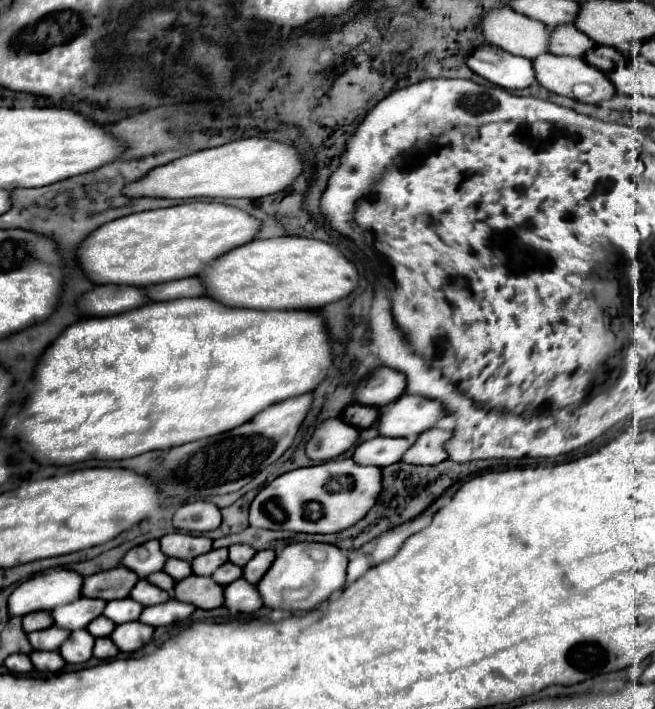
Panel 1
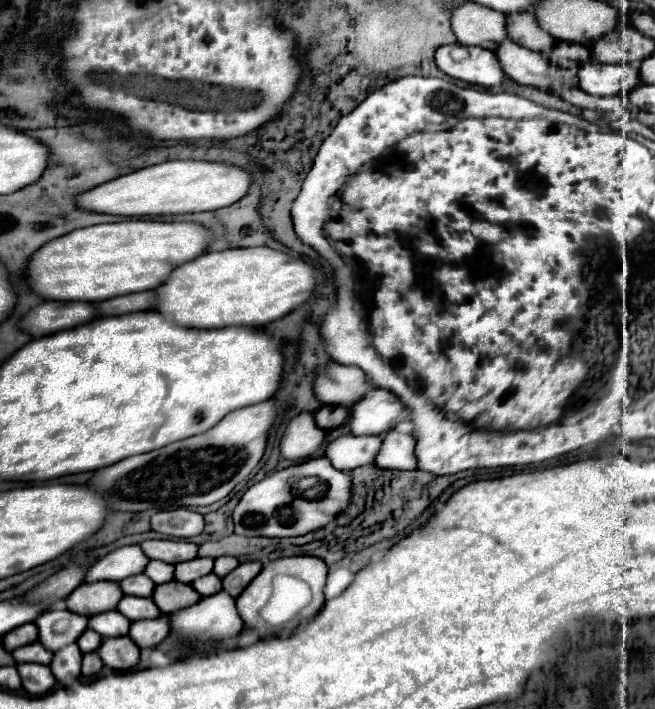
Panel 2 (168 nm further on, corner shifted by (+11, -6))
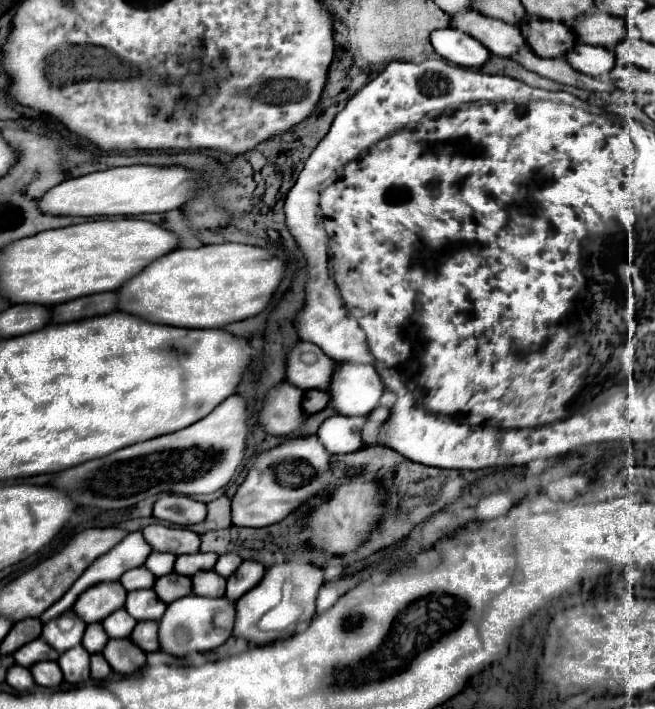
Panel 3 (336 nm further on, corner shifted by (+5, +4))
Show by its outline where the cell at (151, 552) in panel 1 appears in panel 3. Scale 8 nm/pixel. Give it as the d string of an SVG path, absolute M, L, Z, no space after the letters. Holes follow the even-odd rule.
M131 532L127 534L117 546L113 546L107 554L99 556L85 572L83 576L67 590L67 594L57 600L43 616L41 622L47 622L47 618L57 618L63 612L69 612L75 598L87 590L87 586L93 586L95 582L113 582L119 580L123 572L143 566L147 556L151 554L151 546L145 542L141 532Z

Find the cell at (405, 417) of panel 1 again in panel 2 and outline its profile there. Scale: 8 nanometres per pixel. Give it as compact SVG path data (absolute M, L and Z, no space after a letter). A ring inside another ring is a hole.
M373 388L373 392L365 396L365 400L359 400L349 408L347 424L351 428L351 434L355 436L379 436L397 424L401 412L405 412L405 406L401 404L401 400L397 400L393 392Z

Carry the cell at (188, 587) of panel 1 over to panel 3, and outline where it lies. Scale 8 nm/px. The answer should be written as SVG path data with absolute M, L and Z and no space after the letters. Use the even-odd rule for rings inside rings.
M171 572L171 574L163 576L163 578L157 578L153 590L159 594L159 598L163 598L163 602L171 604L171 602L177 600L177 598L189 596L189 594L193 592L191 586L193 586L191 578L187 578L187 576L179 576L179 574Z

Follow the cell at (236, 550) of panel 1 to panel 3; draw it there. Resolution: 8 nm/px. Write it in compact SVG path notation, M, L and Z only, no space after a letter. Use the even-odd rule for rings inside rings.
M221 554L213 570L215 570L217 574L223 574L223 576L227 578L229 574L235 572L235 568L239 568L239 564L241 564L241 558L239 558L237 554Z

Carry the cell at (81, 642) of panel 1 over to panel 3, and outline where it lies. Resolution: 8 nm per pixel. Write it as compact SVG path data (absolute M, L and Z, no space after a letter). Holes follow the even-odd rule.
M81 644L63 652L57 662L59 662L59 668L63 670L63 676L67 682L81 684L81 682L89 680L89 654Z

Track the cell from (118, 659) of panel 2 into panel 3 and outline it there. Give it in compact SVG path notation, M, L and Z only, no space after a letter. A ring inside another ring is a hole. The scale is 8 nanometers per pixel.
M111 638L103 650L111 668L119 674L133 674L145 666L145 652L131 638Z

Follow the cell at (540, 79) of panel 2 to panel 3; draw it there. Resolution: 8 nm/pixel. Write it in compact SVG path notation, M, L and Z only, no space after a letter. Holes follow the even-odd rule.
M479 12L459 14L459 18L453 18L451 28L463 30L469 36L477 38L481 44L487 46L491 54L497 54L501 58L513 58L515 54L527 48L525 36L519 26L511 26L495 18L487 18Z

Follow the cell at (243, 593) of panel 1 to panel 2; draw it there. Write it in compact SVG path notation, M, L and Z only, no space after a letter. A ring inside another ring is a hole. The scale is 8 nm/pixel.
M223 590L201 598L197 604L169 614L169 628L179 640L225 640L243 630L235 600Z

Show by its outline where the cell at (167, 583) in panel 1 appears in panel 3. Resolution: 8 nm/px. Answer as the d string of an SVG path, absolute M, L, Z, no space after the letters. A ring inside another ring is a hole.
M139 566L139 568L131 568L127 570L119 582L123 582L125 590L141 590L141 588L153 588L155 584L155 576L145 568L145 566Z

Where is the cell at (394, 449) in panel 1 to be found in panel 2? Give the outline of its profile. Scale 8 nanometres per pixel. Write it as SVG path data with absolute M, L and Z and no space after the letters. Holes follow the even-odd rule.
M345 434L335 440L331 440L325 448L325 456L331 460L331 464L337 470L351 470L357 466L373 464L373 458L377 456L381 446L379 436L353 436Z

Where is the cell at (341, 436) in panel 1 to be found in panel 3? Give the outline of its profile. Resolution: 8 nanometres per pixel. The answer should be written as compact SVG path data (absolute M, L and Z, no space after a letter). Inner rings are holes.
M283 382L275 386L265 400L265 406L259 414L261 426L281 438L297 436L305 424L305 414L301 408L303 402L303 390L297 386Z

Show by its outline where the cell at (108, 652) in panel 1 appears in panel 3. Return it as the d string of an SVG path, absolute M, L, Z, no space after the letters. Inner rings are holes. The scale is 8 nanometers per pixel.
M91 654L91 676L95 680L103 680L111 674L111 666L103 658L103 654Z

